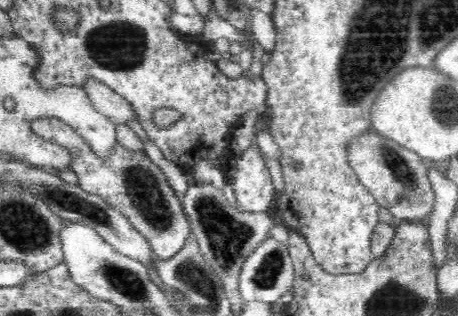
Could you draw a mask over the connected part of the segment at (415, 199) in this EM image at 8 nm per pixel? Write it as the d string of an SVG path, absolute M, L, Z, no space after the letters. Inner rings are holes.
M373 128L350 138L346 158L361 184L372 192L379 205L390 210L394 218L413 223L425 223L429 219L436 196L428 179L430 164L427 160L393 139L379 135Z

